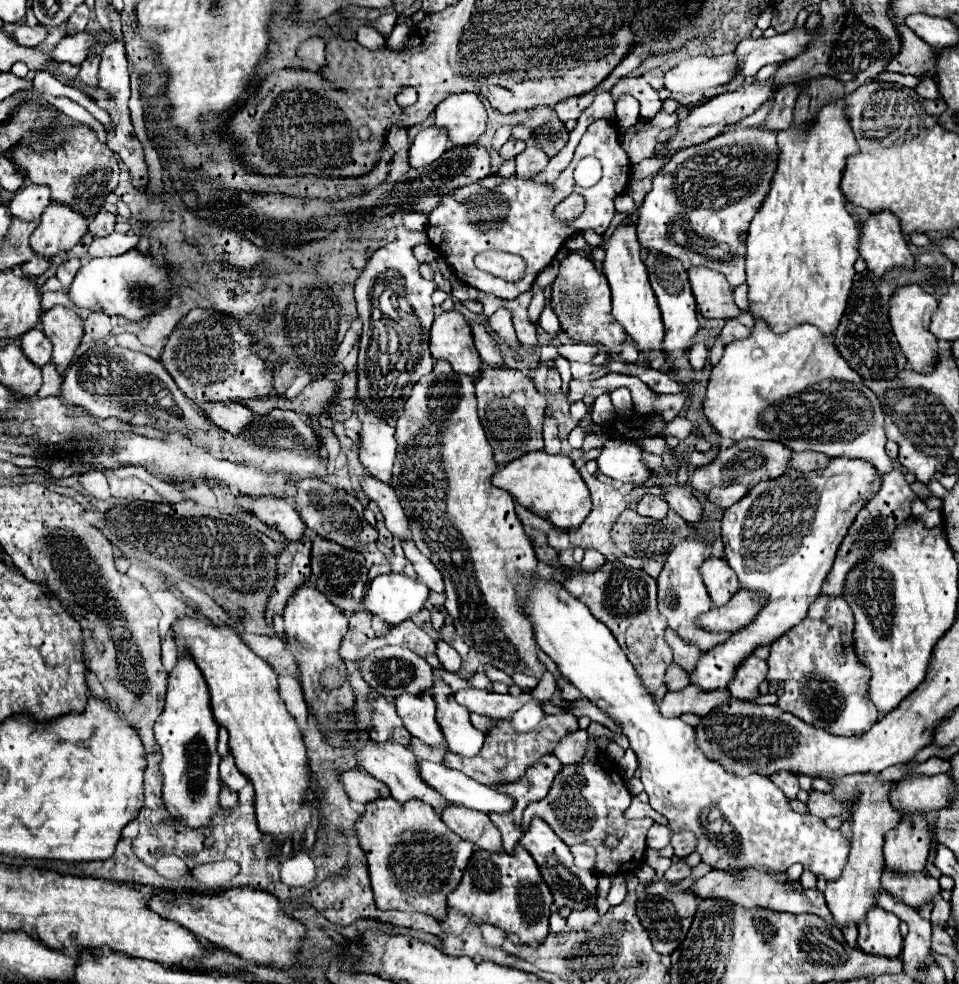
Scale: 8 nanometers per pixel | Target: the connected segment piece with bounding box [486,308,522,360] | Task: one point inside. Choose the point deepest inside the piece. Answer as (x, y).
(501, 322)

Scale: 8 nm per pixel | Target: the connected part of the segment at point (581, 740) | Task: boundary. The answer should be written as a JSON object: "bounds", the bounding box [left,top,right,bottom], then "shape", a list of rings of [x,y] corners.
{"bounds":[554,728,588,764],"shape":[[[580,728],[580,730],[564,736],[564,738],[556,744],[554,756],[556,756],[562,764],[576,764],[578,760],[582,760],[584,752],[586,752],[586,744],[588,744],[588,732]]]}

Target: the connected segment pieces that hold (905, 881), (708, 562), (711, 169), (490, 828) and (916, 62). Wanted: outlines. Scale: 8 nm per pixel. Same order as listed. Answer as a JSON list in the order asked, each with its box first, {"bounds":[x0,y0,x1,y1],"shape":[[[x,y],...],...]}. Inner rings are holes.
[{"bounds":[882,866,940,908],"shape":[[[886,866],[882,868],[882,888],[912,908],[918,908],[924,902],[932,902],[932,896],[940,892],[938,880],[926,876],[924,872],[900,874],[890,872]]]},{"bounds":[698,556,740,606],"shape":[[[710,556],[702,562],[702,566],[698,570],[702,574],[704,586],[708,590],[710,600],[714,602],[714,606],[724,606],[740,590],[736,572],[722,558]]]},{"bounds":[638,128,778,288],"shape":[[[738,128],[738,130],[728,130],[716,136],[714,140],[708,140],[706,144],[698,144],[694,148],[676,152],[670,158],[670,162],[654,176],[652,190],[648,192],[640,208],[638,240],[642,248],[678,258],[686,270],[690,266],[708,266],[712,270],[718,270],[728,278],[732,288],[744,284],[746,246],[740,234],[748,230],[754,214],[760,210],[764,198],[768,196],[774,172],[778,168],[776,134],[778,130],[768,130],[768,128]],[[742,188],[750,188],[750,194],[744,196]],[[702,204],[728,204],[728,206],[714,210],[714,208],[704,208]]]},{"bounds":[442,804,502,852],"shape":[[[448,804],[442,812],[446,826],[464,840],[470,840],[476,848],[488,852],[500,852],[502,840],[498,828],[492,824],[488,814],[462,808],[458,804]]]},{"bounds":[886,24,936,76],"shape":[[[896,24],[900,36],[902,36],[902,48],[900,52],[888,62],[886,70],[888,72],[898,72],[898,74],[912,74],[912,76],[924,76],[928,72],[934,72],[936,68],[936,52],[906,24]]]}]

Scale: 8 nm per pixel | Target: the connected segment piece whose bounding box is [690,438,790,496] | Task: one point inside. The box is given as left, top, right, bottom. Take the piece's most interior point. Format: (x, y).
(748, 462)

